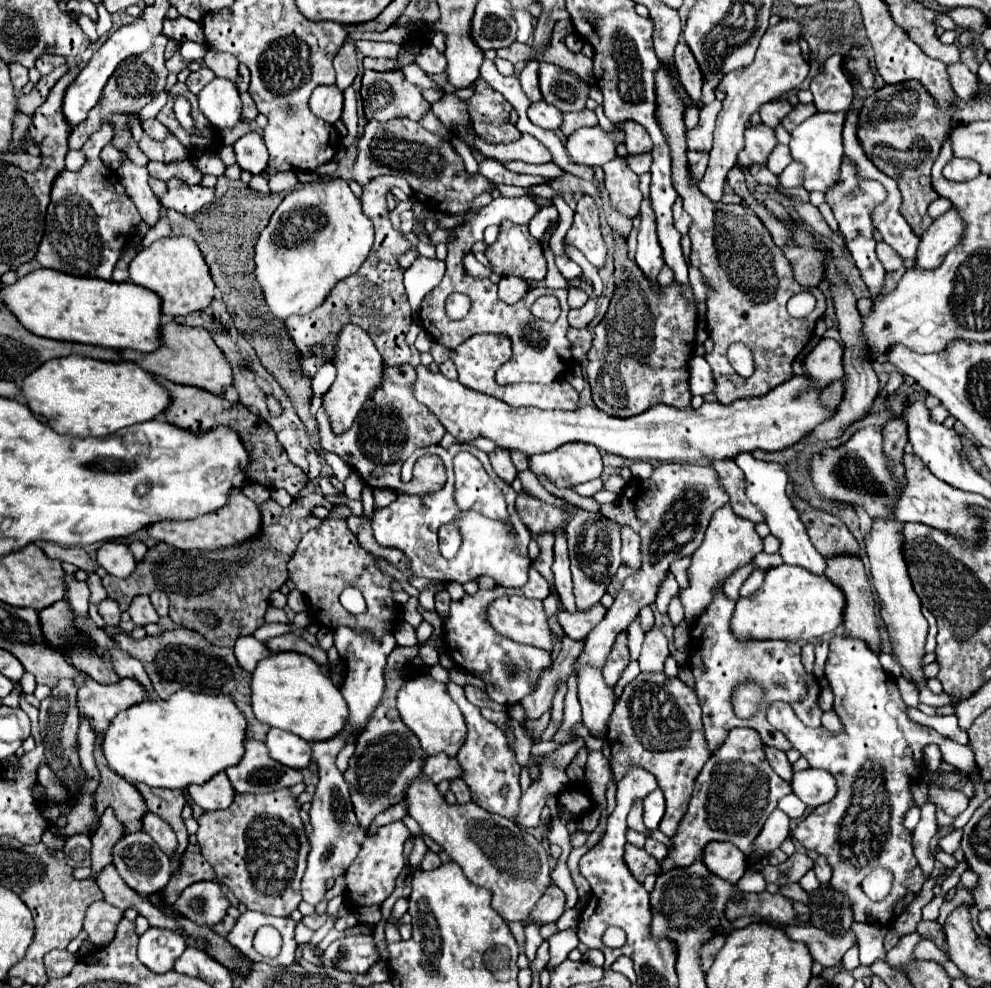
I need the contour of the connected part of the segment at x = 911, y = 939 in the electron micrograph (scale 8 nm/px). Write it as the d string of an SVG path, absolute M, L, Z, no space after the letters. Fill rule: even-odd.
M916 931L903 936L897 945L887 952L887 963L895 970L903 971L902 966L916 961L913 952L921 939Z

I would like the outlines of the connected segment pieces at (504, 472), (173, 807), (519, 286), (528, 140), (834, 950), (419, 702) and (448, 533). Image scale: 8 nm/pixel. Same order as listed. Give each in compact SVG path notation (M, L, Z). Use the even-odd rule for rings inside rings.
M496 448L492 454L490 454L490 462L492 462L492 468L496 470L496 474L506 480L506 482L512 482L518 474L518 470L514 468L512 460L510 460L510 450L502 450L502 448Z
M134 782L134 786L144 796L148 810L158 814L162 820L166 820L172 826L172 830L176 832L176 836L178 836L178 850L172 856L172 862L178 864L180 858L182 858L182 852L188 846L188 832L186 832L184 820L180 816L182 808L186 804L182 792L180 790L150 790L150 786L142 786L142 782Z
M502 276L498 282L498 298L509 305L521 300L528 290L528 282L518 276Z
M522 134L522 138L518 142L496 144L496 146L484 142L482 138L476 138L476 148L484 156L496 158L500 162L510 162L510 160L522 160L522 162L528 162L528 164L552 162L552 154L546 150L546 146L542 146L542 142L538 142L530 134Z
M804 924L804 926L786 926L784 932L792 938L792 940L798 940L798 942L804 942L810 952L812 952L812 958L816 962L820 962L824 968L830 968L830 966L838 966L842 956L846 954L848 948L856 946L856 936L852 930L848 930L844 936L830 936L826 934L824 930L820 928L814 928L810 924Z
M418 676L404 682L404 686L398 692L398 712L402 722L418 736L428 756L444 752L450 754L450 758L454 758L462 742L466 740L466 722L462 718L462 712L450 698L446 686L442 682L436 682L432 676Z
M452 522L452 524L446 524L440 528L438 532L440 536L440 552L444 558L454 558L458 548L460 548L460 534L458 534L458 526Z

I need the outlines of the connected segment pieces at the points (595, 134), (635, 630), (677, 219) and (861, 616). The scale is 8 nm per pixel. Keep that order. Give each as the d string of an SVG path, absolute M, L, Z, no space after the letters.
M600 126L582 128L568 136L566 150L576 164L586 166L604 166L612 158L616 158L616 146L624 144L624 132L614 128L612 132L604 132Z
M632 622L630 630L628 630L628 650L630 650L630 660L636 660L638 654L640 654L640 646L642 646L642 640L644 640L644 632L636 622Z
M678 196L674 202L674 226L678 228L680 234L688 234L690 228L690 216L686 214L686 210L682 208L682 198Z
M838 554L838 558L826 558L826 576L842 588L846 596L846 610L844 610L844 630L848 636L862 638L872 652L880 654L880 634L876 626L876 608L874 608L874 596L870 592L870 582L864 574L864 564L858 556L854 554Z

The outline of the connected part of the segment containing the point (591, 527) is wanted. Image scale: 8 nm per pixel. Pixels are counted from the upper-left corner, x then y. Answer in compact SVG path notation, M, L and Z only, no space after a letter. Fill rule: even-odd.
M524 470L518 474L522 486L536 498L540 498L546 504L552 504L560 510L566 510L570 514L570 520L566 524L566 534L568 534L568 548L570 548L570 570L572 570L572 580L574 580L574 598L578 610L588 610L600 598L606 594L606 586L614 578L618 566L620 566L620 524L614 520L608 520L600 512L588 512L582 508L576 508L568 504L562 498L552 496L542 488L538 478L530 472Z

